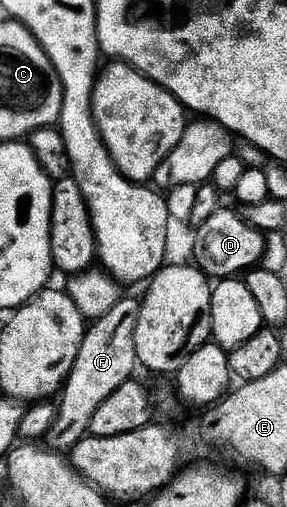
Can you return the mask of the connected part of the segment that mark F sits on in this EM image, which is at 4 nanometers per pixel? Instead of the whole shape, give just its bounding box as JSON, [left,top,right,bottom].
[43,296,138,451]

